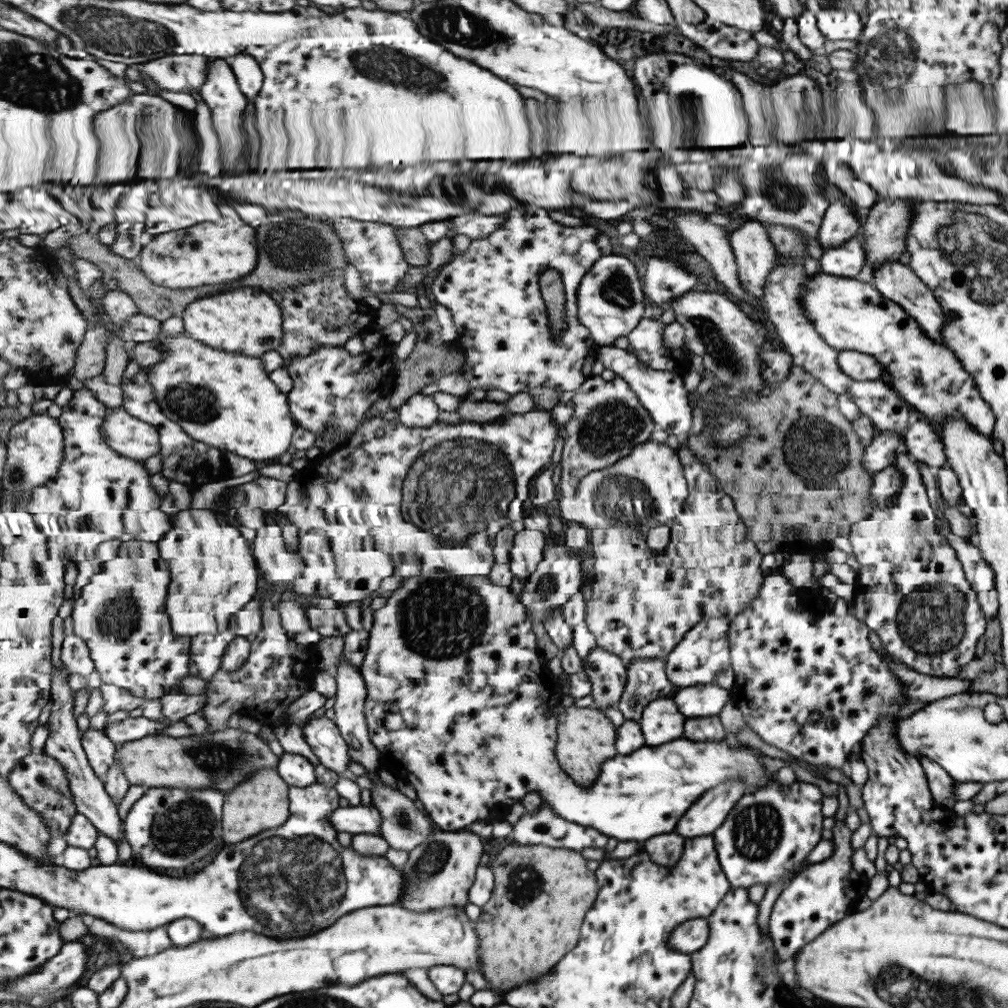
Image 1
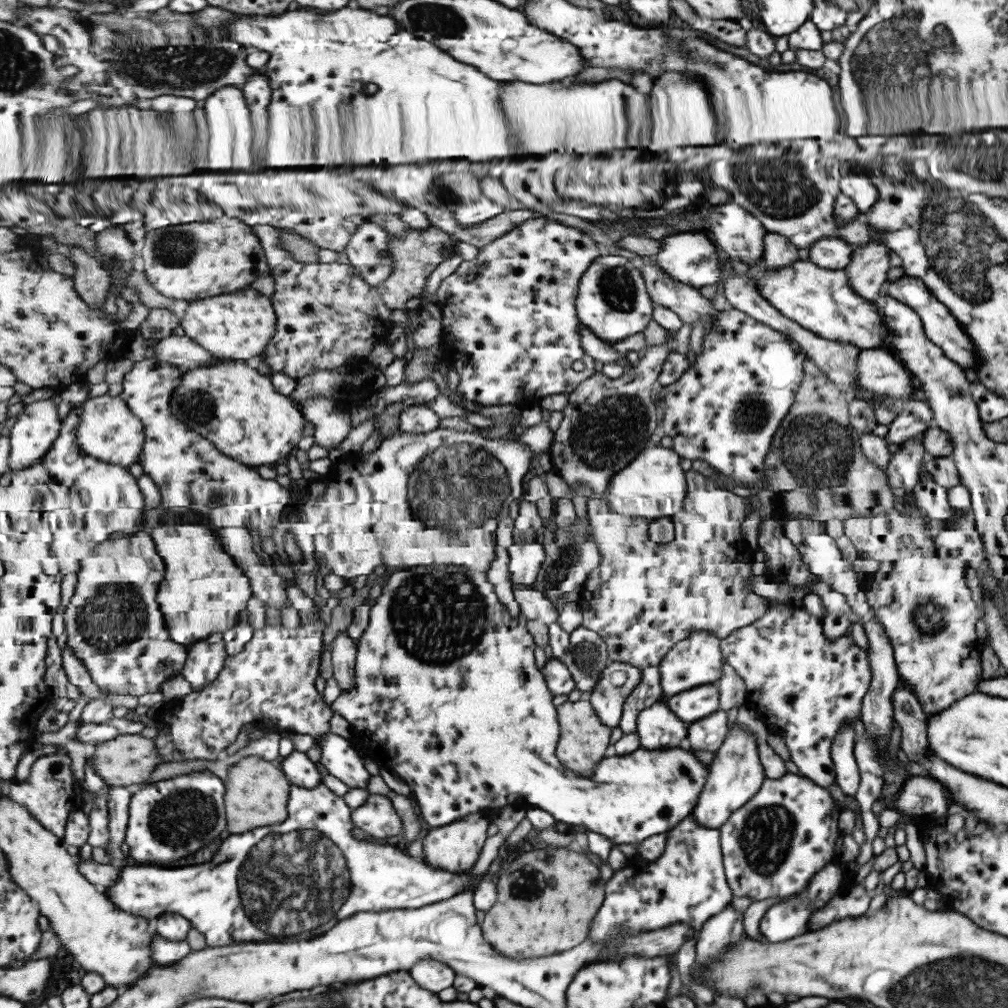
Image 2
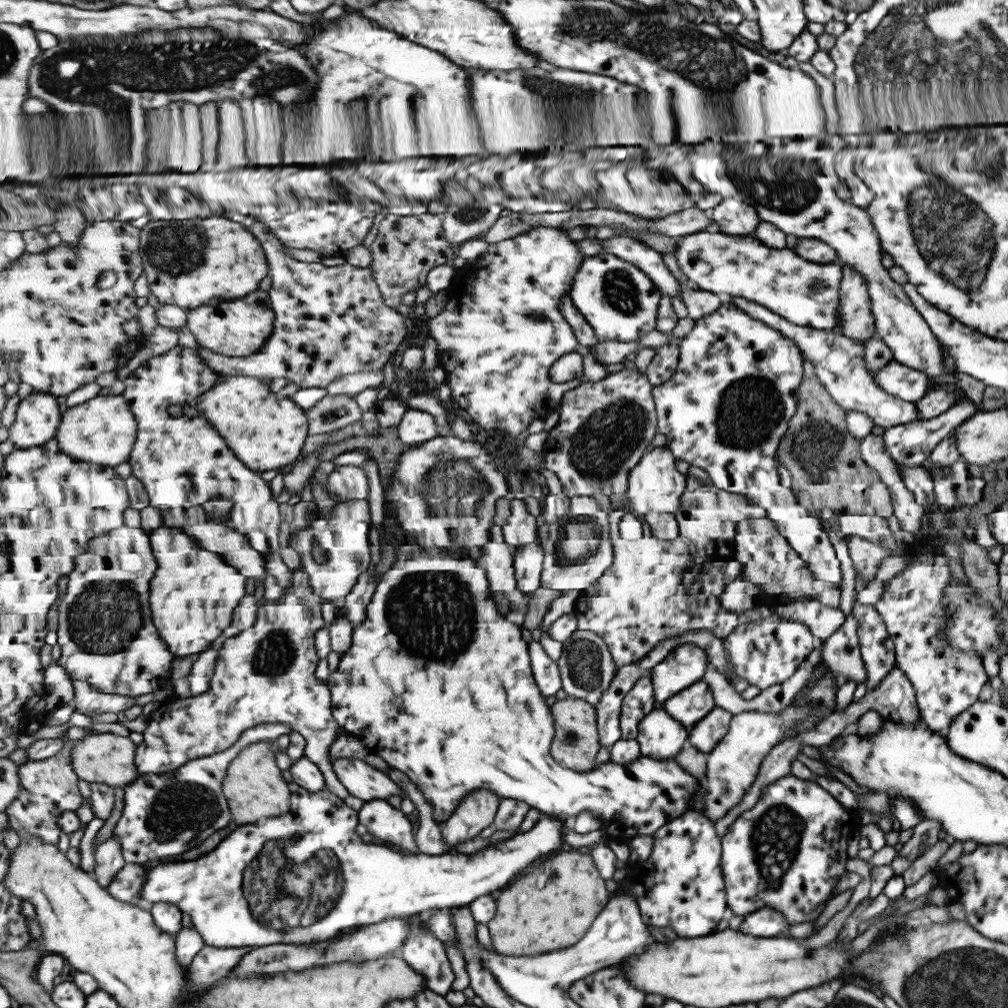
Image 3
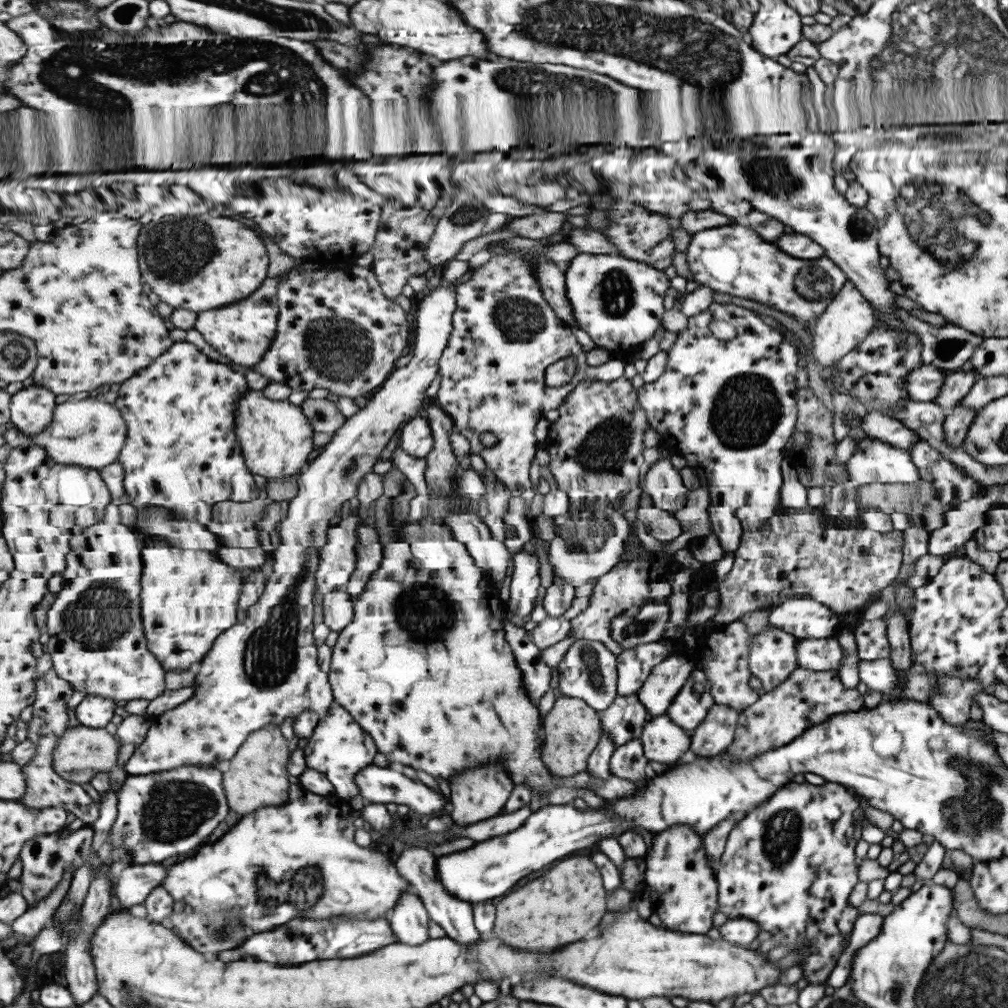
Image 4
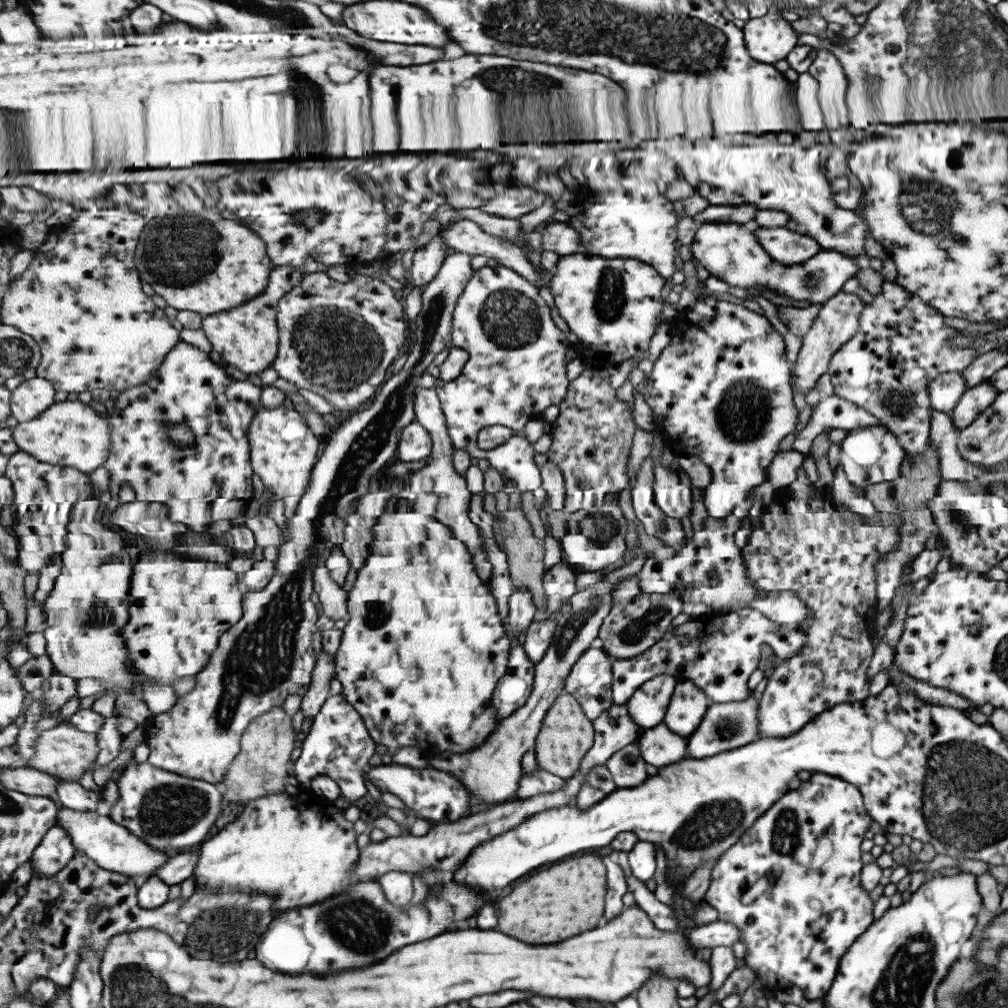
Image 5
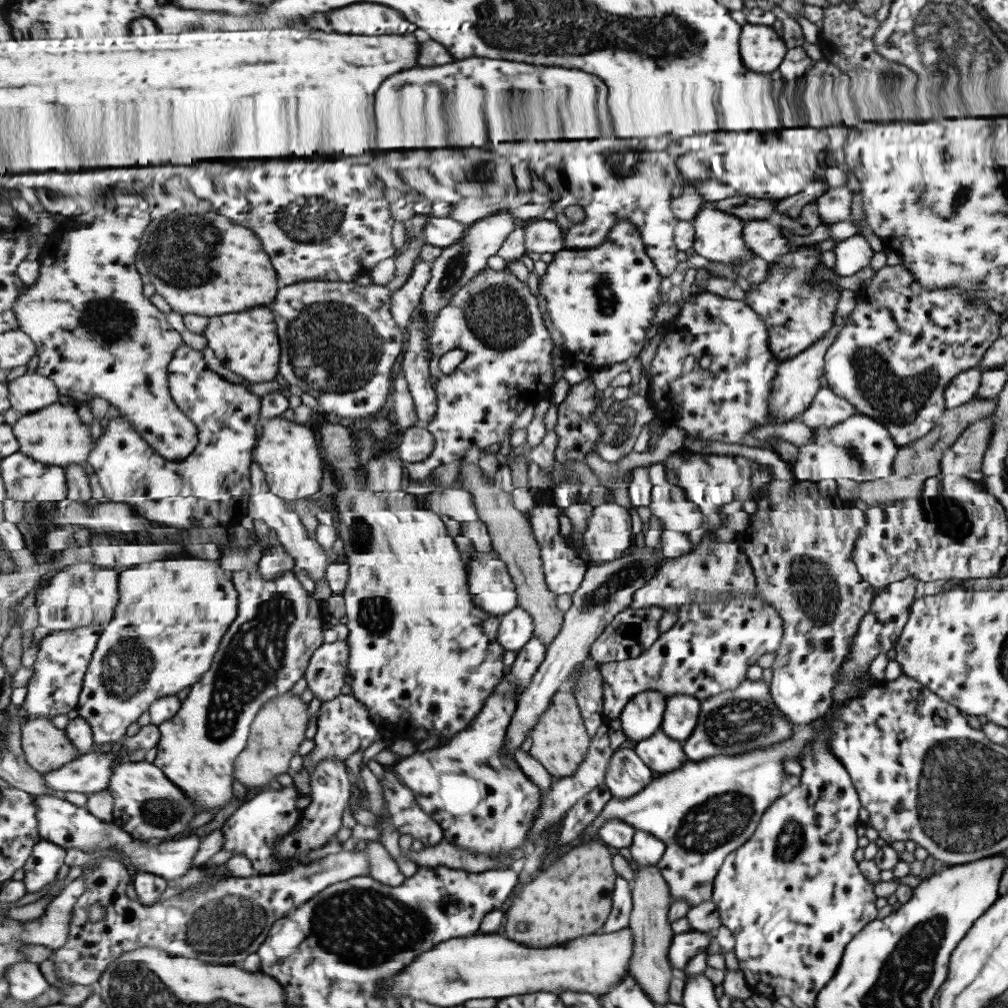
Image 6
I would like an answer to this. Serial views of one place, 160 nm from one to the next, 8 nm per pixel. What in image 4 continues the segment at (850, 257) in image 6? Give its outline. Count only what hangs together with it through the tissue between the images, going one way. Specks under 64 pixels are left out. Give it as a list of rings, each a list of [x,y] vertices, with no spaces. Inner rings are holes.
[[[721,226],[692,234],[685,250],[686,261],[692,277],[699,285],[709,286],[715,293],[754,301],[783,314],[794,316],[809,326],[818,314],[825,311],[833,296],[846,281],[843,271],[825,255],[816,259],[800,259],[781,252],[773,243],[767,243],[745,226]]]

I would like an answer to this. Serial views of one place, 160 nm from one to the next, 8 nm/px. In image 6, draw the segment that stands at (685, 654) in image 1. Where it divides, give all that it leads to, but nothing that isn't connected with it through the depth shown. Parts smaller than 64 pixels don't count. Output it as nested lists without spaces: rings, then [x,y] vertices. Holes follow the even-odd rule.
[[[655,691],[637,694],[620,716],[628,736],[626,745],[634,746],[660,729],[666,709],[667,699],[661,694]]]

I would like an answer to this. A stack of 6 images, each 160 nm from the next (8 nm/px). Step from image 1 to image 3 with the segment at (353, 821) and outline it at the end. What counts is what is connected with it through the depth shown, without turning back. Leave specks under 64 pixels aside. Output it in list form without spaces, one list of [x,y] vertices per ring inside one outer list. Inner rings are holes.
[[[386,800],[364,802],[358,813],[360,818],[357,821],[363,824],[371,835],[377,836],[388,846],[412,854],[420,852],[411,820],[400,809],[394,808]]]

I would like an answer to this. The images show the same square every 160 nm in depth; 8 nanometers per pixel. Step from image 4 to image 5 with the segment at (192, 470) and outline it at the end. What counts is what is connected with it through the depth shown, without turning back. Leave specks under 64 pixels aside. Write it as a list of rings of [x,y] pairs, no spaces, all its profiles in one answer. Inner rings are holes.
[[[183,340],[180,341],[180,344],[176,346],[165,357],[164,364],[160,366],[160,370],[156,378],[153,377],[153,380],[148,380],[148,382],[144,382],[141,384],[141,388],[136,386],[136,388],[130,388],[126,390],[126,392],[121,392],[119,397],[116,398],[114,403],[114,409],[111,414],[109,414],[110,419],[108,420],[112,426],[112,445],[111,448],[111,456],[107,458],[105,461],[104,467],[110,473],[110,487],[109,492],[111,496],[117,500],[117,496],[119,496],[119,492],[121,492],[121,488],[123,486],[130,485],[133,490],[135,490],[135,496],[137,501],[145,501],[145,502],[160,502],[161,504],[165,504],[169,507],[170,517],[177,522],[181,522],[183,524],[187,524],[191,526],[191,530],[197,530],[197,532],[206,532],[207,528],[209,528],[209,524],[211,522],[217,522],[217,520],[230,520],[239,515],[239,511],[242,506],[248,502],[253,500],[253,474],[254,471],[252,465],[252,446],[249,444],[249,429],[252,426],[252,422],[256,418],[256,414],[260,412],[263,407],[262,402],[262,393],[263,388],[256,386],[255,384],[251,384],[251,382],[247,381],[246,378],[243,380],[235,379],[225,371],[225,367],[223,364],[219,364],[214,362],[209,357],[209,353],[197,348],[193,343],[188,343]],[[157,412],[163,416],[163,418],[181,418],[181,420],[187,420],[187,424],[191,424],[193,426],[193,432],[196,434],[195,442],[197,442],[197,446],[195,446],[195,450],[189,450],[189,452],[183,452],[183,450],[177,450],[175,446],[171,446],[173,444],[173,440],[168,436],[169,430],[163,430],[161,428],[161,424],[159,424],[159,420],[155,418],[157,416]]]

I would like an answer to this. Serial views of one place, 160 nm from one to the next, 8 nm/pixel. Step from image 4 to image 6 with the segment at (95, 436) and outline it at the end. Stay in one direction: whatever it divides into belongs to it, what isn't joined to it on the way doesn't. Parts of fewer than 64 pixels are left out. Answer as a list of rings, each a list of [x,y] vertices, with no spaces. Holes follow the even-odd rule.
[[[57,401],[41,410],[22,415],[13,425],[14,433],[20,442],[20,452],[45,464],[66,467],[70,464],[88,462],[89,456],[96,449],[96,442],[91,438],[90,425],[85,425],[77,414],[77,407],[65,406]]]

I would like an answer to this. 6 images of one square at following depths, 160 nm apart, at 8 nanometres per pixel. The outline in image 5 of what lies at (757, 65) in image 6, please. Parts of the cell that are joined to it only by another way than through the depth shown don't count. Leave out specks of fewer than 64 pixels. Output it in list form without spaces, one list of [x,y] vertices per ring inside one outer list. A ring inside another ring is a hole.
[[[769,8],[765,16],[748,19],[740,29],[748,55],[763,64],[783,60],[797,45],[790,22],[781,19],[774,8]]]

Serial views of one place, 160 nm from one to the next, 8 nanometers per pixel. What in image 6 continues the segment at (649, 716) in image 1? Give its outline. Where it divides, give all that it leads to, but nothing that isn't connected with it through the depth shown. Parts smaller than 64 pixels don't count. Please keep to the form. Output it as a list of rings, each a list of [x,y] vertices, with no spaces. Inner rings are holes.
[[[657,729],[651,737],[632,747],[645,761],[645,766],[659,774],[675,770],[681,766],[681,762],[685,762],[685,756],[681,752],[681,742],[671,740],[661,729]]]

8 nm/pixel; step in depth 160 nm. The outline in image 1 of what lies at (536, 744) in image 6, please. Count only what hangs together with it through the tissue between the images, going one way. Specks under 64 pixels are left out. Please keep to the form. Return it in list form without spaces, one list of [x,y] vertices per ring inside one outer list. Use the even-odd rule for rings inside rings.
[[[570,706],[561,712],[557,756],[565,772],[575,780],[577,786],[589,788],[600,778],[604,764],[618,755],[616,740],[619,730],[603,714],[601,709]]]

